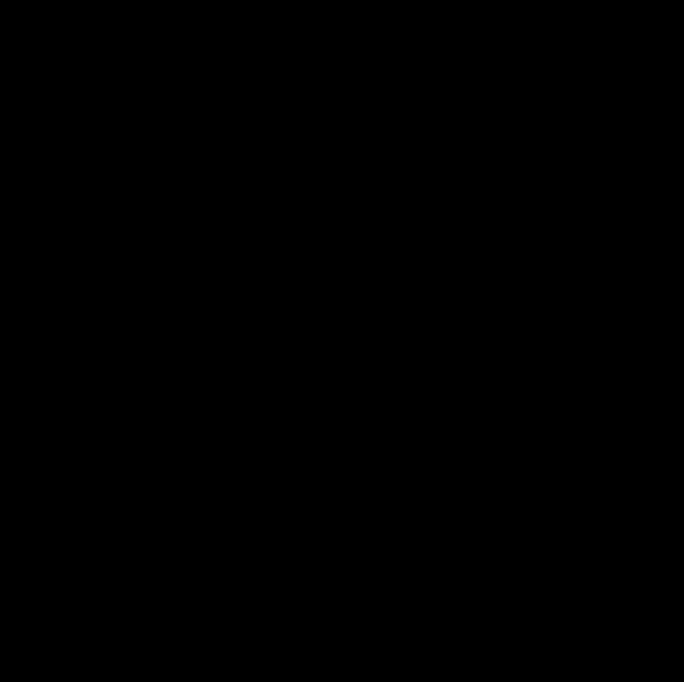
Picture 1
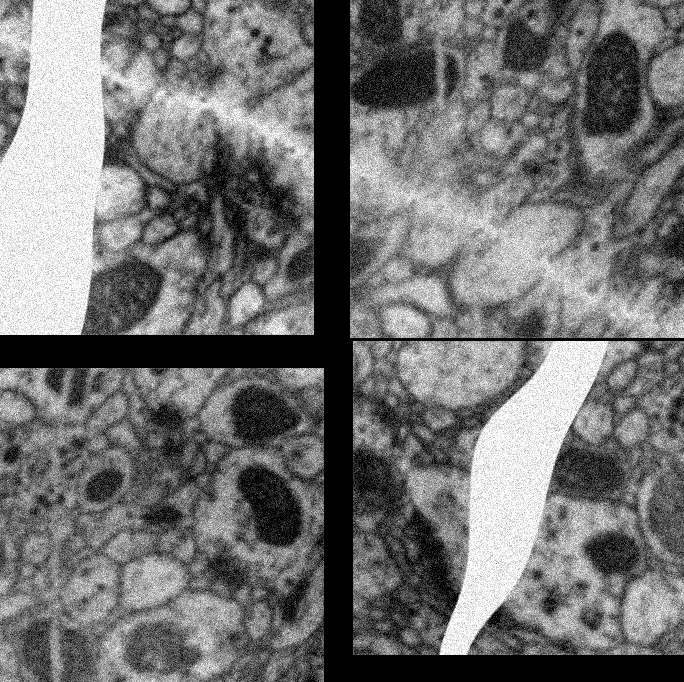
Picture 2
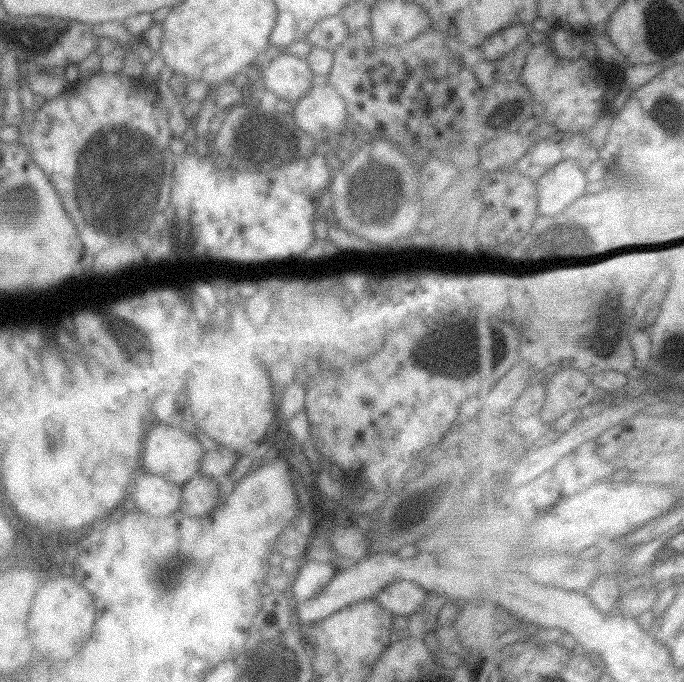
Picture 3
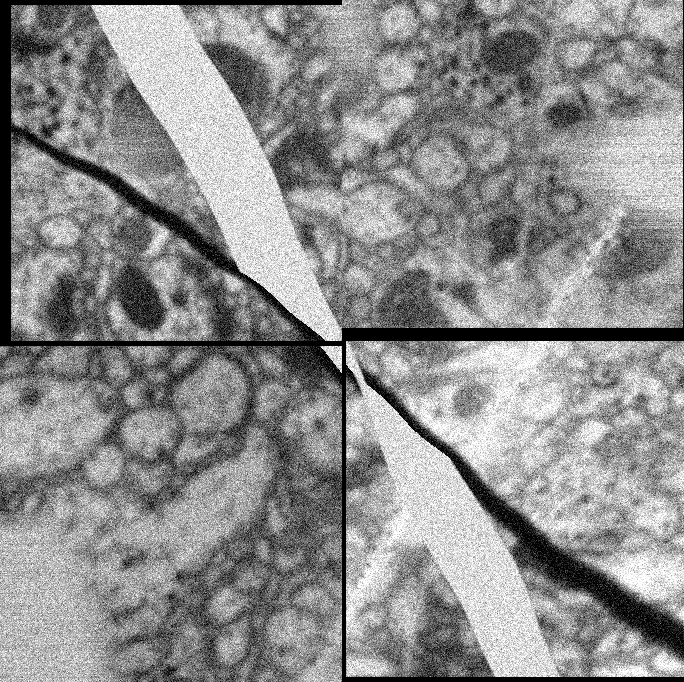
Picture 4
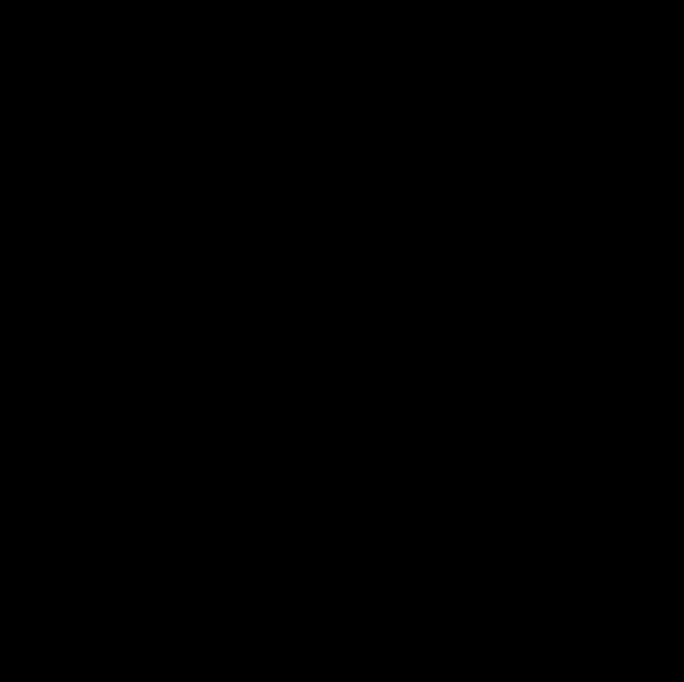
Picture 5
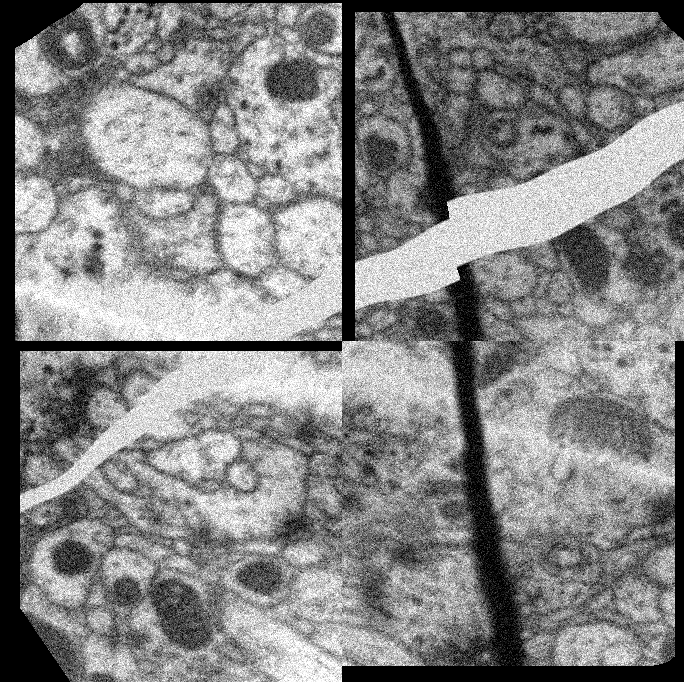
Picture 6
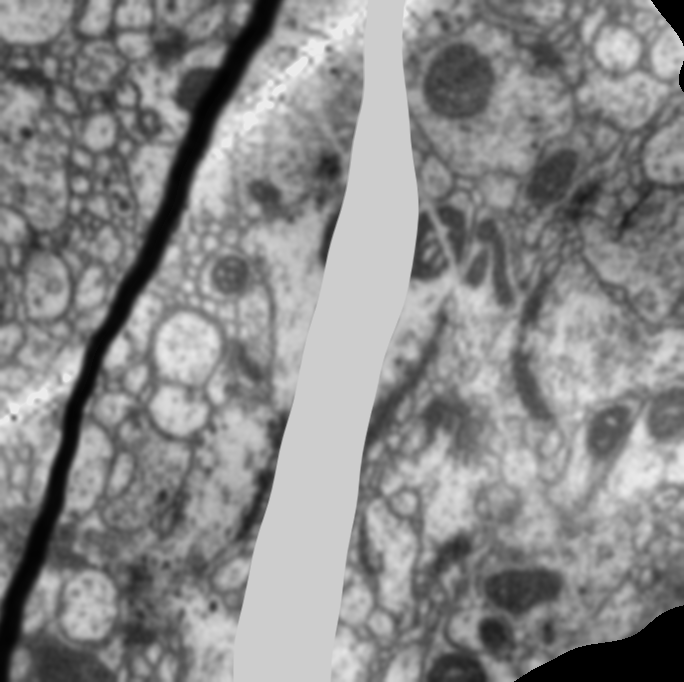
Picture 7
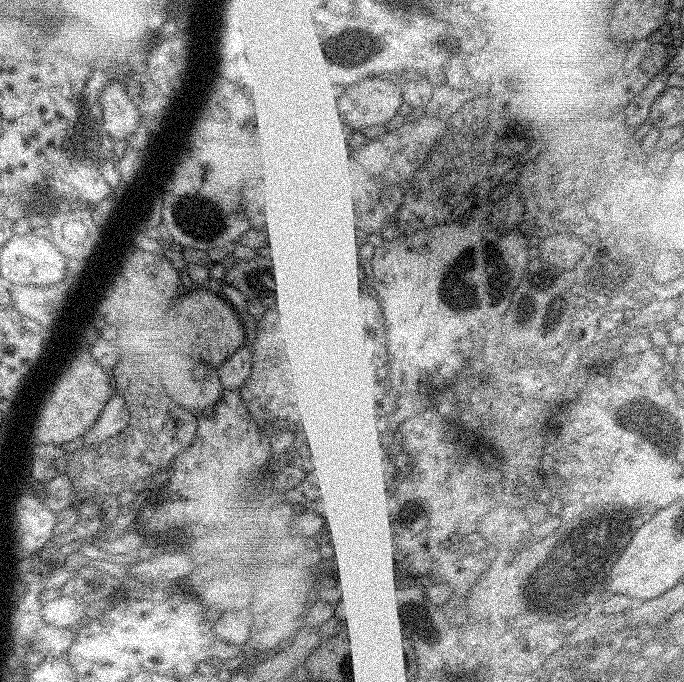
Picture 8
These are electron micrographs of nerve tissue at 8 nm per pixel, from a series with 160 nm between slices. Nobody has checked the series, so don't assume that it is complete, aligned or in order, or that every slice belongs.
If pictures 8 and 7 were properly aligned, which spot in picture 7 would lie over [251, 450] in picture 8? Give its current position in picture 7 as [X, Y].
[254, 444]

